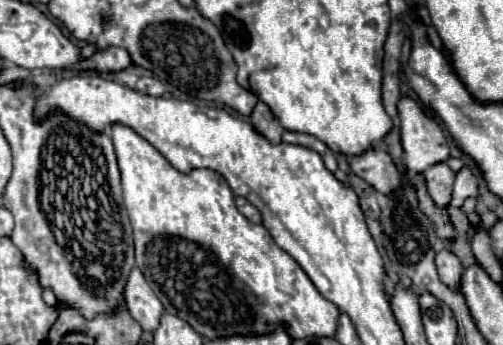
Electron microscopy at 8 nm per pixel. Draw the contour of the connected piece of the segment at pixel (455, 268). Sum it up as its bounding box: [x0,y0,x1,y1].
[435,251,463,289]

